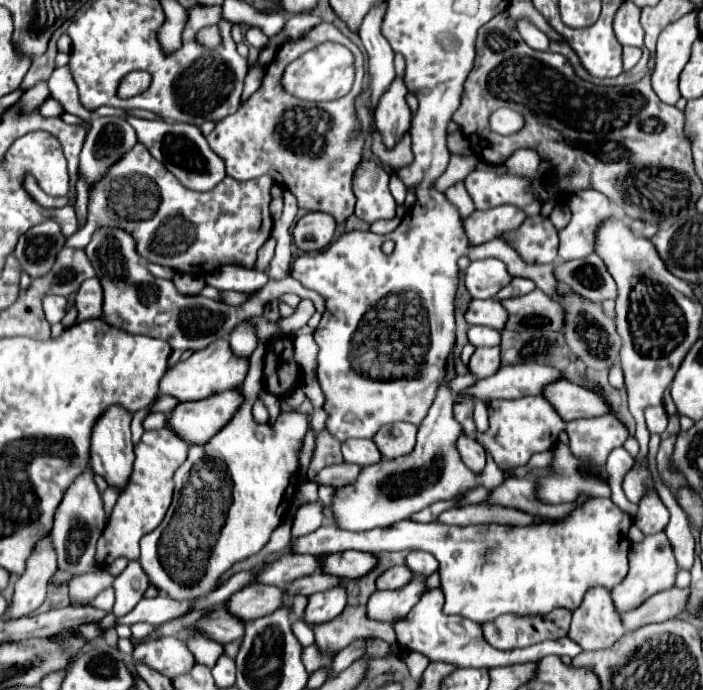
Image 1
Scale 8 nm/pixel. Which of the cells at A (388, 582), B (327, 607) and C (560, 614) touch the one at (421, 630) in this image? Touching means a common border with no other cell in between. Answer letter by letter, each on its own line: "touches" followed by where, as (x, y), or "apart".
A: apart
B: apart
C: touches (515, 647)

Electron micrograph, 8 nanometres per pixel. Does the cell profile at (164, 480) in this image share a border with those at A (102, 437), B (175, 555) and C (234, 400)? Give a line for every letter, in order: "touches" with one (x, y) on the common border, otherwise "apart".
A: touches (132, 470)
B: touches (169, 505)
C: touches (179, 435)

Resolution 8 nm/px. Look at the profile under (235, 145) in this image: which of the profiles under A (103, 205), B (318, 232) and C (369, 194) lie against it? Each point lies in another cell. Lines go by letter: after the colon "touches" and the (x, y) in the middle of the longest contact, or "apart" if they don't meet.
A: touches (251, 178)
B: touches (325, 212)
C: touches (352, 186)

